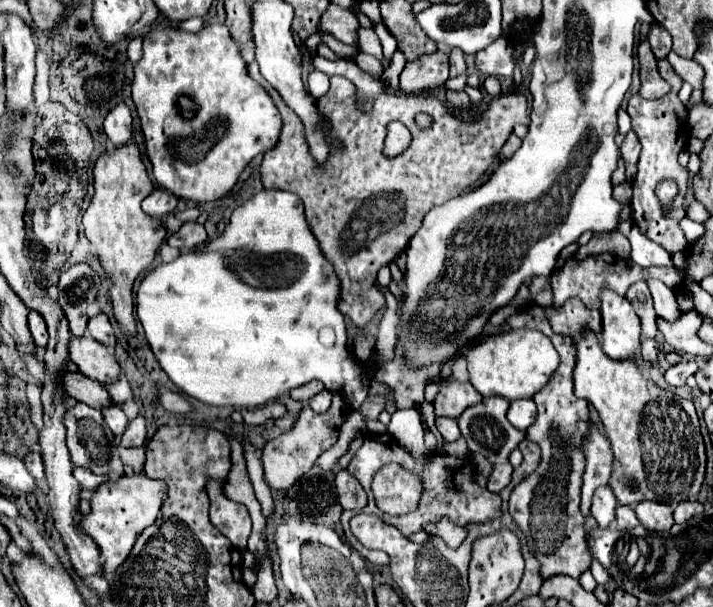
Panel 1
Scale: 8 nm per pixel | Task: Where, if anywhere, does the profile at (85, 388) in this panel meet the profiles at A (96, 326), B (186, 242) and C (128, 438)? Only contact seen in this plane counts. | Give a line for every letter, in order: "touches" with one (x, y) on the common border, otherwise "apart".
A: apart
B: apart
C: apart

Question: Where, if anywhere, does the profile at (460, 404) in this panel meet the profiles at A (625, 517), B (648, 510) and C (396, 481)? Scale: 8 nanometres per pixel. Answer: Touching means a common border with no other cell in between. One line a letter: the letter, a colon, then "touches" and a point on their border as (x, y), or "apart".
A: apart
B: apart
C: apart

